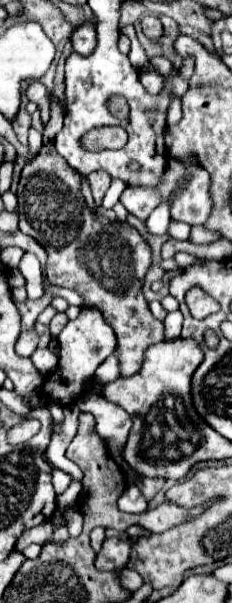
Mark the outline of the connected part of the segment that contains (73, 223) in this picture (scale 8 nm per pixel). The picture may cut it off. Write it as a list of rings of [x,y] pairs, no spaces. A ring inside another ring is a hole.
[[[46,143],[38,155],[26,163],[20,175],[16,191],[18,227],[46,249],[48,279],[52,285],[78,291],[86,299],[86,307],[98,307],[102,311],[106,323],[118,337],[120,375],[130,377],[140,371],[146,347],[164,341],[164,323],[150,313],[142,295],[144,275],[152,265],[152,253],[134,227],[110,221],[102,215],[98,217],[86,205],[80,183],[82,175],[54,151],[52,143]]]

